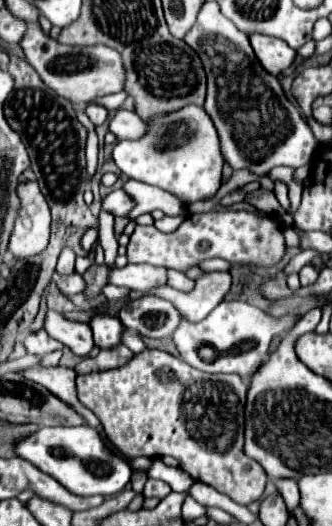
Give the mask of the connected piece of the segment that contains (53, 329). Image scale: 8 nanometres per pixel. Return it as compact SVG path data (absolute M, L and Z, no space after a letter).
M49 310L47 312L47 316L45 316L45 330L47 330L47 334L51 338L55 338L61 344L69 346L75 356L85 358L95 348L95 342L93 342L93 334L91 334L89 324L65 320L55 310Z

